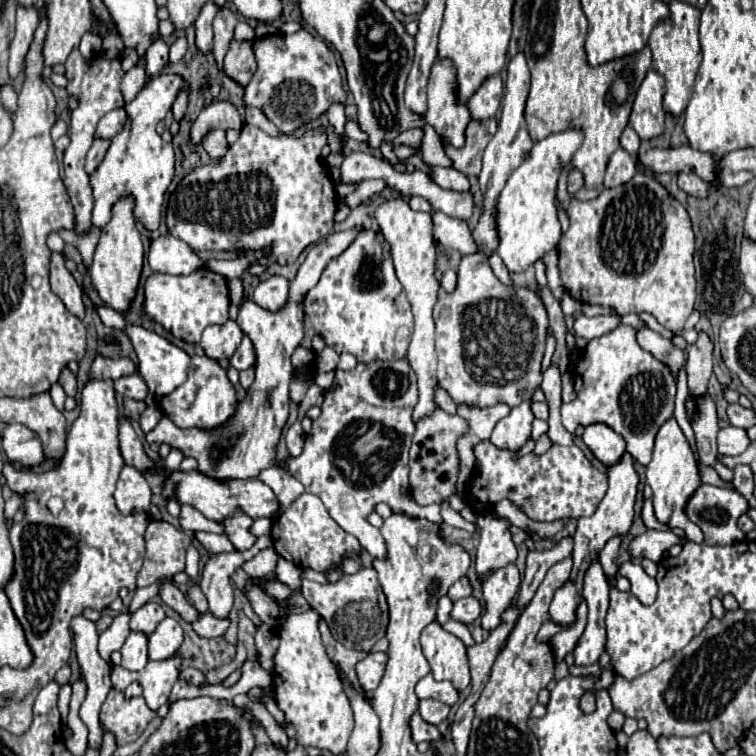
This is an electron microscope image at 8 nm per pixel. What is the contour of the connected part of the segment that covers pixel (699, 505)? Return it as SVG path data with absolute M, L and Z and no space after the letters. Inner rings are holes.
M701 484L699 490L691 496L691 502L687 504L687 516L691 522L695 522L703 534L705 534L705 544L731 544L731 542L741 542L745 534L739 530L737 520L741 514L749 510L749 502L737 494L735 490L729 488L717 488L709 484Z

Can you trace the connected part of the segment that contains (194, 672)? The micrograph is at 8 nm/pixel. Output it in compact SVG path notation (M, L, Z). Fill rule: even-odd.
M193 667L181 671L179 679L185 680L187 683L193 685L207 685L205 674L201 670Z

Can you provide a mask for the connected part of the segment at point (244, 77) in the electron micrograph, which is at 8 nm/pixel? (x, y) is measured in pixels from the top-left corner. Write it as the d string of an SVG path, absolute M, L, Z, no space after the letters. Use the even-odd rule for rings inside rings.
M259 38L245 40L245 42L231 40L229 50L225 54L225 72L233 80L237 80L241 86L247 86L247 82L255 74L257 60L255 60L255 54L253 54L253 46L255 46L257 40Z

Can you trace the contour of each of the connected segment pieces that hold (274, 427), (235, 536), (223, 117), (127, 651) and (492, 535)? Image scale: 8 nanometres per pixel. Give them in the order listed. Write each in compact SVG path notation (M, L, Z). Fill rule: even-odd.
M279 350L263 352L257 358L255 382L247 390L245 398L237 402L231 418L211 430L179 428L167 416L159 420L155 430L147 434L147 442L169 444L177 448L185 458L197 460L197 470L213 480L249 480L257 478L261 470L275 466L275 450L281 438L281 430L289 418L289 382L293 376L289 354Z
M235 510L235 514L221 520L221 524L223 524L223 536L229 538L235 552L245 552L255 544L257 538L249 530L253 526L253 518L247 516L243 510Z
M229 102L209 104L193 120L189 138L191 138L193 146L199 146L199 144L203 144L203 138L213 130L229 130L229 128L241 130L241 126L243 126L243 120L233 104L229 104Z
M131 632L121 648L121 666L127 670L143 670L147 662L147 636Z
M505 518L477 520L477 526L481 540L475 554L475 572L479 580L485 580L491 572L513 564L517 550L511 540L509 522Z

